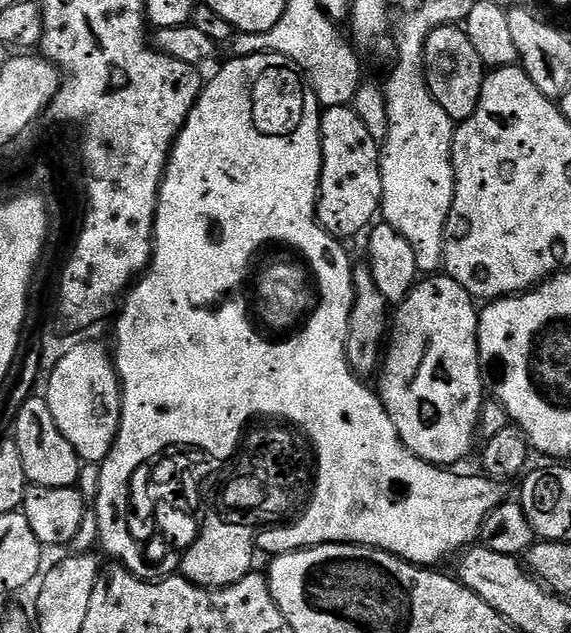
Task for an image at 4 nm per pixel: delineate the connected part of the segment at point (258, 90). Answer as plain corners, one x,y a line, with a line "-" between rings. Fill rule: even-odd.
244,54
240,58
232,58
212,79
207,79
206,85
200,91
200,99
196,101
194,109
188,113
184,127
176,138
176,145
168,159
168,167
164,170
164,182
160,186
160,199
156,205
156,226
152,229
152,261
139,279
132,283
130,289
123,295
122,305
116,318
116,331
110,341
112,361
116,363
116,375
120,377
120,395
122,396
122,412
120,413
120,427
112,450
99,463
100,475
98,488
94,499
94,513
98,520
99,549
109,554
113,563
125,566
132,574
140,576
144,571
144,558
140,555
141,543
136,542
132,535
130,520
124,513
124,490
128,482
128,474
148,458
148,454
156,454
165,444
202,444
206,452
224,452
226,448
234,448
238,436
238,428
242,421
251,415
259,413
262,416
271,414
288,414
288,418
296,418
300,426
308,429
312,439
316,442
316,450
320,450
320,490
312,490
314,503
303,521
290,525
290,528
274,528
262,532
256,538
256,549
261,555
275,556
289,554
291,550
306,550
309,546
325,546
331,542
351,542
354,546
373,546
375,550
385,550
387,554
398,556
415,566
436,568
448,557
459,555
479,539
480,529
484,518
494,512
501,502
505,501
505,487
499,482
492,481
487,476
475,478
472,474
452,474
451,469
434,466
431,462
422,460
414,452
406,448
406,444
398,436
398,428
394,428
394,420
386,412
380,402
379,393
368,386
363,386
361,379
348,367
348,357
344,347
346,337
345,323
354,308
354,280
352,272
354,262
348,259
343,250
341,239
333,238
320,226
316,218
316,199
320,197
320,169
322,168
322,152
320,151
320,115
322,107
312,91
312,84
305,78
303,72
290,60
281,54
-
264,238
288,238
288,242
296,242
296,246
304,246
304,254
316,262
316,270
320,270
320,282
324,282
324,306
320,306
320,314
316,314
318,321
308,326
308,334
304,338
291,344
262,344
261,338
252,338
252,330
248,330
248,322
244,322
244,306
236,302
236,282
240,282
240,270
244,270
244,262
248,262
248,254
252,254
255,246
260,246

